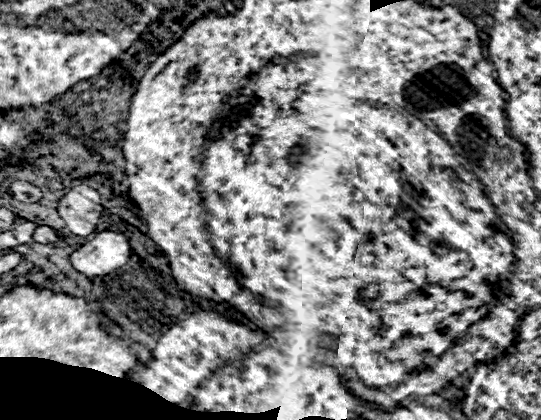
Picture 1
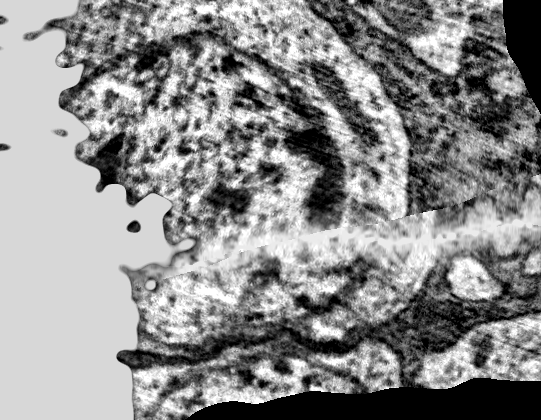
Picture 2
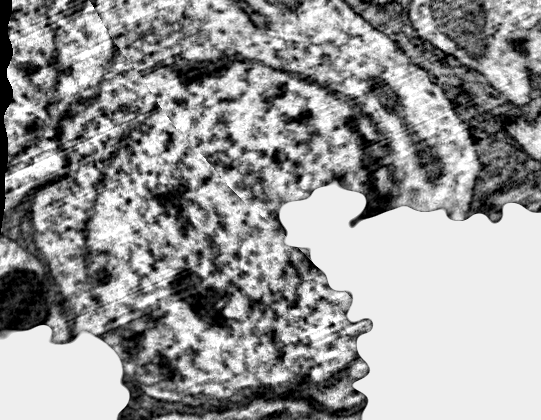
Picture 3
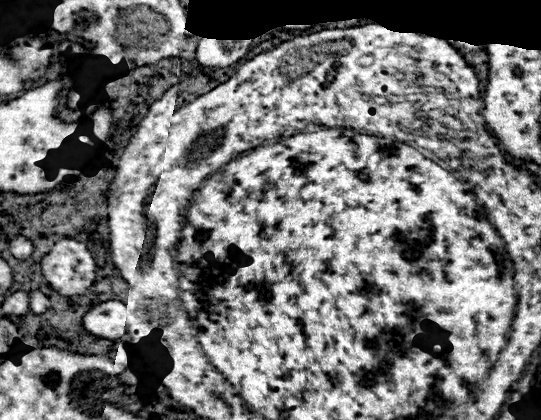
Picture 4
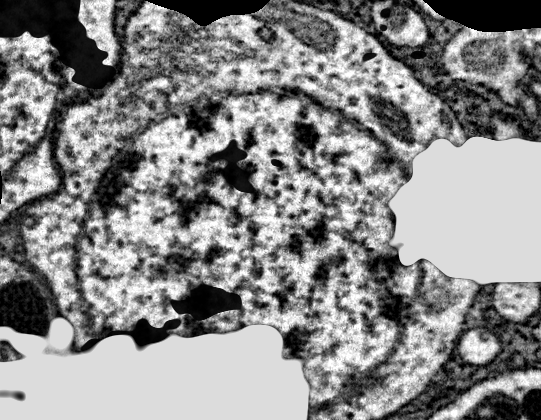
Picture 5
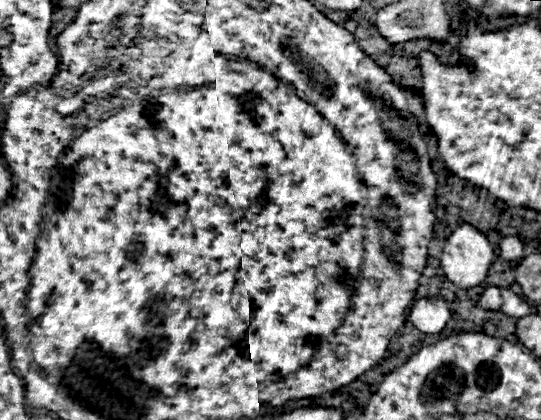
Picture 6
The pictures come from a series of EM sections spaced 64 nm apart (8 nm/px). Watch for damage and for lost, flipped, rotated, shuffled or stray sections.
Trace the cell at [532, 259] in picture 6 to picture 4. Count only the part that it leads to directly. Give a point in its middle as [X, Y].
[0, 275]

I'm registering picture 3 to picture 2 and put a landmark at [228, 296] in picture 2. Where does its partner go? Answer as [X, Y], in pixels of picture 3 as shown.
[261, 349]

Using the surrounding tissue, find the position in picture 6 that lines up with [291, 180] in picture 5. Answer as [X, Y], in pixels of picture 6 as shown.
[236, 154]

